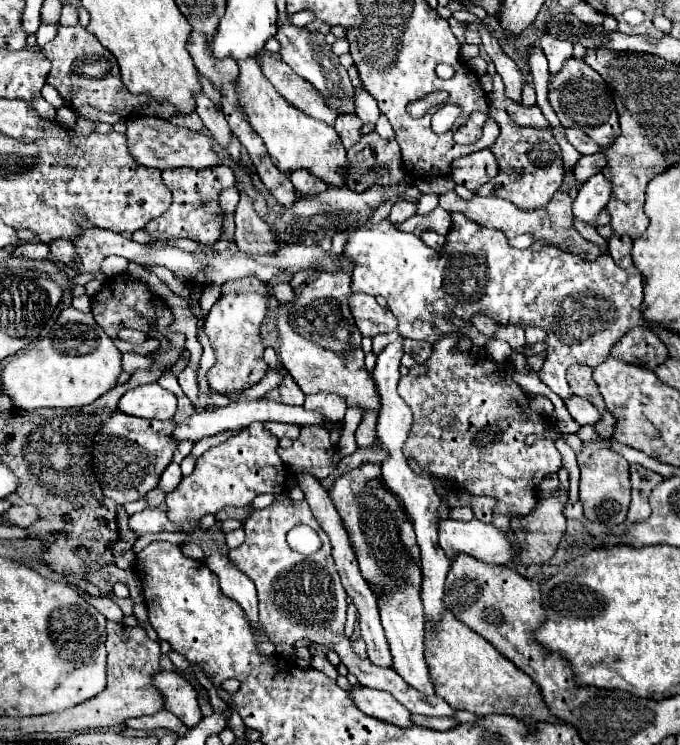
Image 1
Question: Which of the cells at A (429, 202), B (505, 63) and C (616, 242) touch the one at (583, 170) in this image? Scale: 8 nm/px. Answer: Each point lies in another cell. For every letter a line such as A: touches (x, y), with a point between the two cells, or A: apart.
A: apart
B: apart
C: apart

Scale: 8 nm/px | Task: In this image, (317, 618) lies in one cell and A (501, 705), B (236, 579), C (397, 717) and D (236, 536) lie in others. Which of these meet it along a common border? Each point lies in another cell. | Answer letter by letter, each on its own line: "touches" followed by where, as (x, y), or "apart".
A: touches (445, 701)
B: touches (251, 580)
C: touches (389, 694)
D: touches (242, 542)

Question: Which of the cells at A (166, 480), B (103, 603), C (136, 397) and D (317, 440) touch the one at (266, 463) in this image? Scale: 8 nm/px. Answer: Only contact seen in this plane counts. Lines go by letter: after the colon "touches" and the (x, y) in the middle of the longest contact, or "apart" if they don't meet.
A: touches (176, 486)
B: apart
C: apart
D: touches (281, 459)

